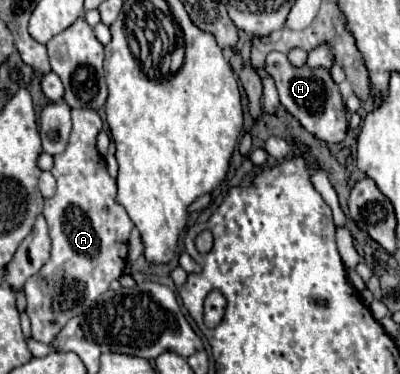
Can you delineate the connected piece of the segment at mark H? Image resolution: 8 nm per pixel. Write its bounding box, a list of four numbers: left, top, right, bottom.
[266,51,348,143]

